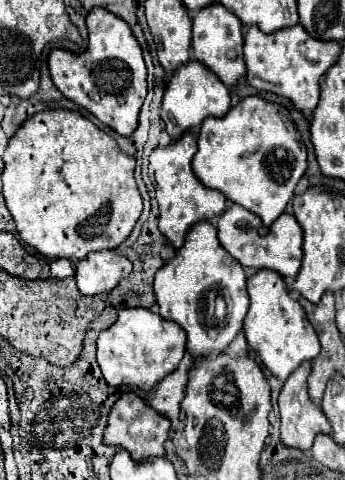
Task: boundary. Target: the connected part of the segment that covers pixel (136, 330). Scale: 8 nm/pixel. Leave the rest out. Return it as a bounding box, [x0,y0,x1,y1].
[97,308,185,390]

